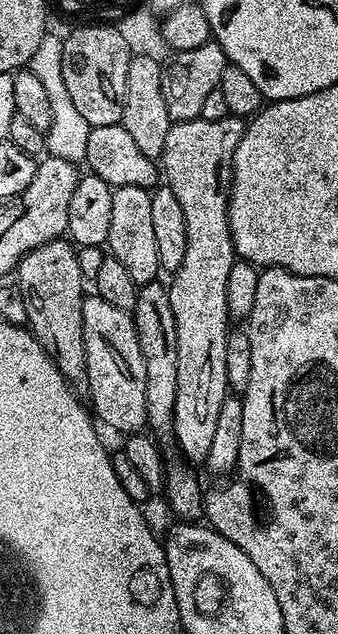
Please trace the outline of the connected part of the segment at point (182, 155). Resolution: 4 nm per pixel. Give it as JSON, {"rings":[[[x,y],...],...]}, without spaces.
{"rings":[[[230,113],[221,121],[197,118],[172,123],[161,156],[161,175],[165,186],[173,189],[181,210],[185,212],[185,257],[170,276],[167,292],[169,305],[173,305],[173,321],[177,324],[177,403],[173,443],[179,446],[180,453],[184,455],[180,456],[191,465],[202,464],[206,460],[209,445],[213,445],[217,413],[221,413],[221,405],[229,395],[225,377],[225,341],[229,330],[225,284],[229,282],[229,269],[233,269],[237,256],[229,229],[227,197],[231,190],[233,153],[241,141],[244,126],[242,118]]]}

